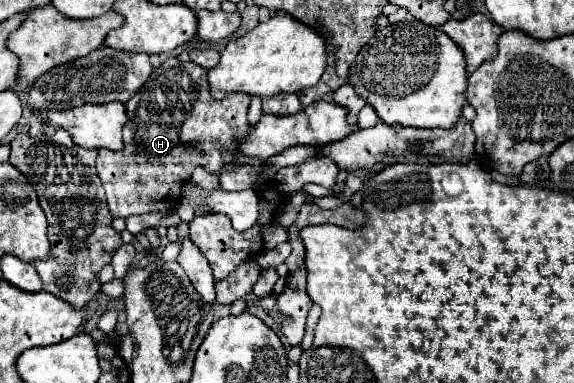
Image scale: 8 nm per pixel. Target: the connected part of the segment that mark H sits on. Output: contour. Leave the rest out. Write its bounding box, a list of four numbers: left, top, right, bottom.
[96,58,250,218]

